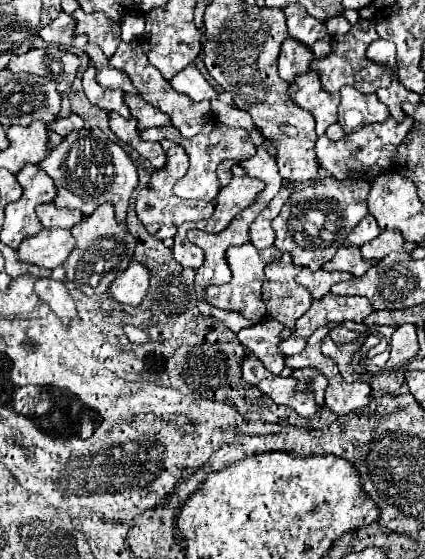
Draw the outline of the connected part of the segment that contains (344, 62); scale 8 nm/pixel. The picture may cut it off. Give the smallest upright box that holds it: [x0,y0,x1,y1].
[313,18,391,94]

